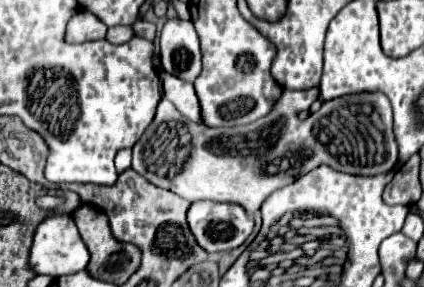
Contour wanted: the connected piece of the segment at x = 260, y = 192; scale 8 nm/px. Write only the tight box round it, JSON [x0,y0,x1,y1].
[132,92,398,214]

